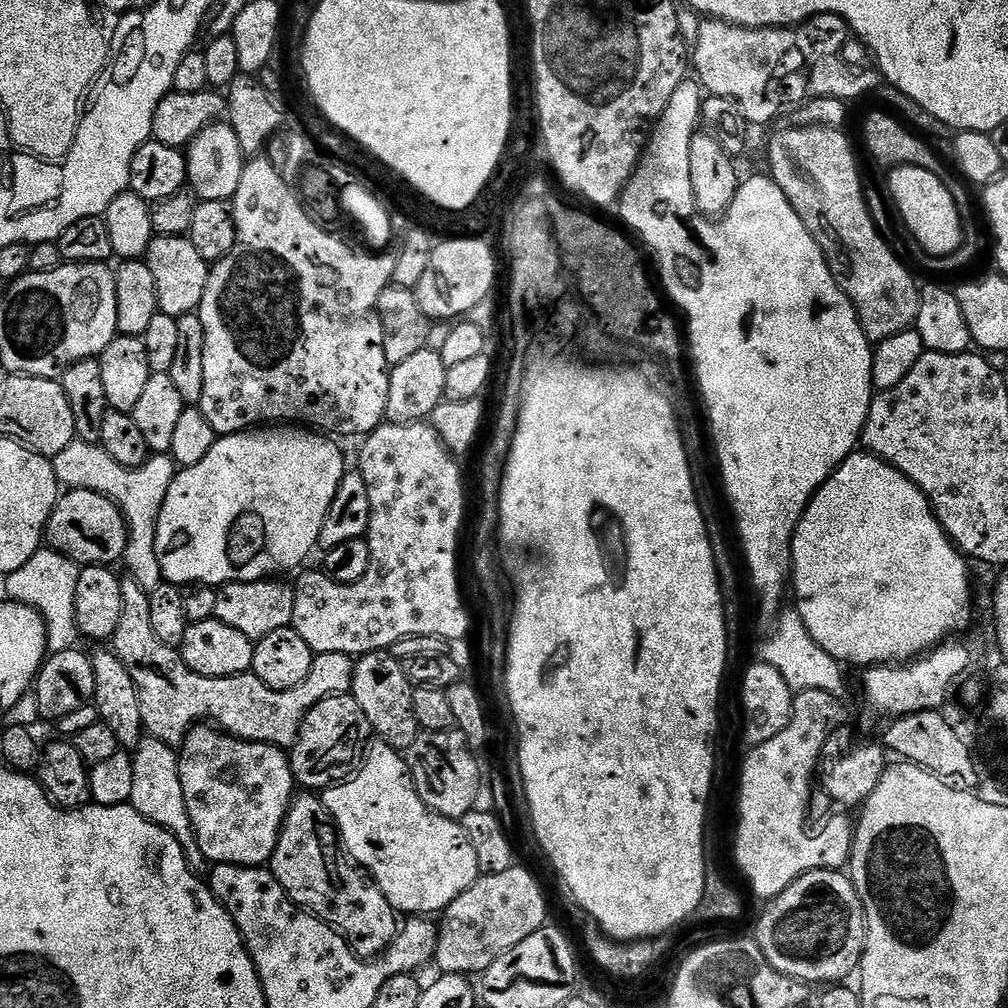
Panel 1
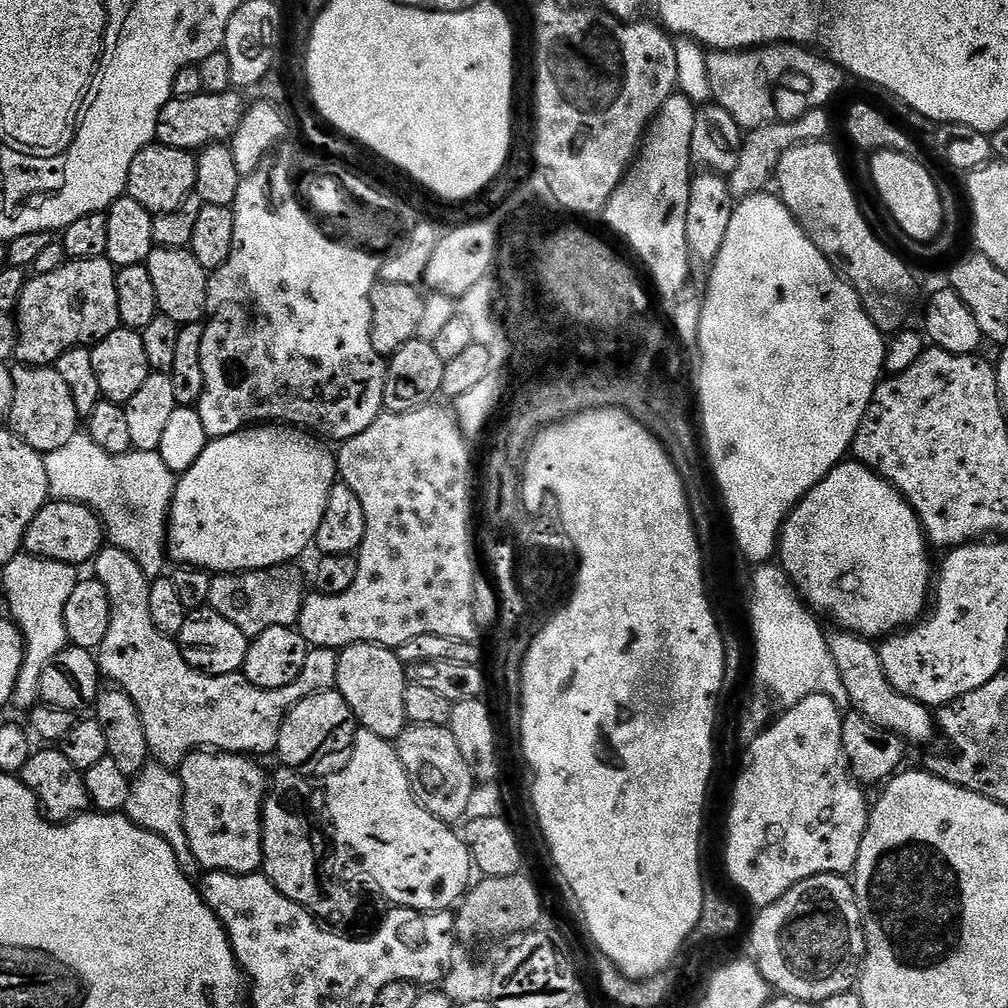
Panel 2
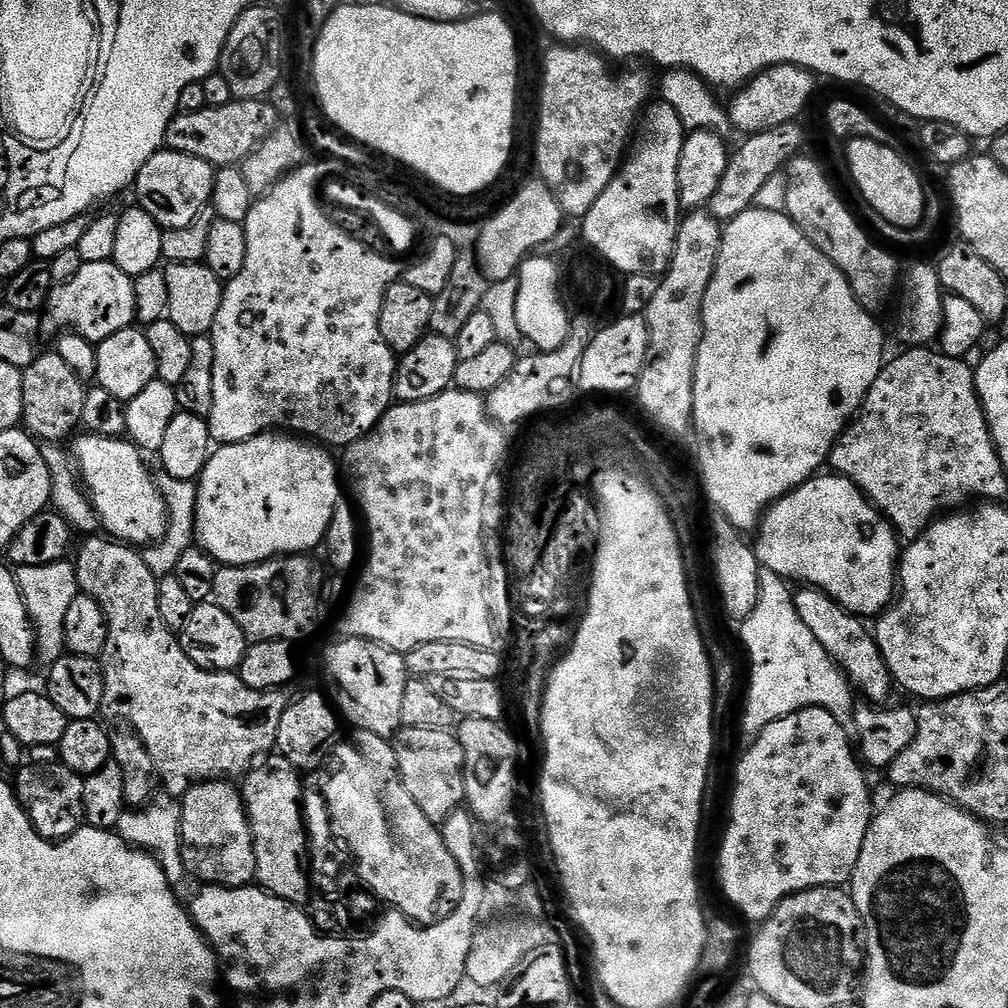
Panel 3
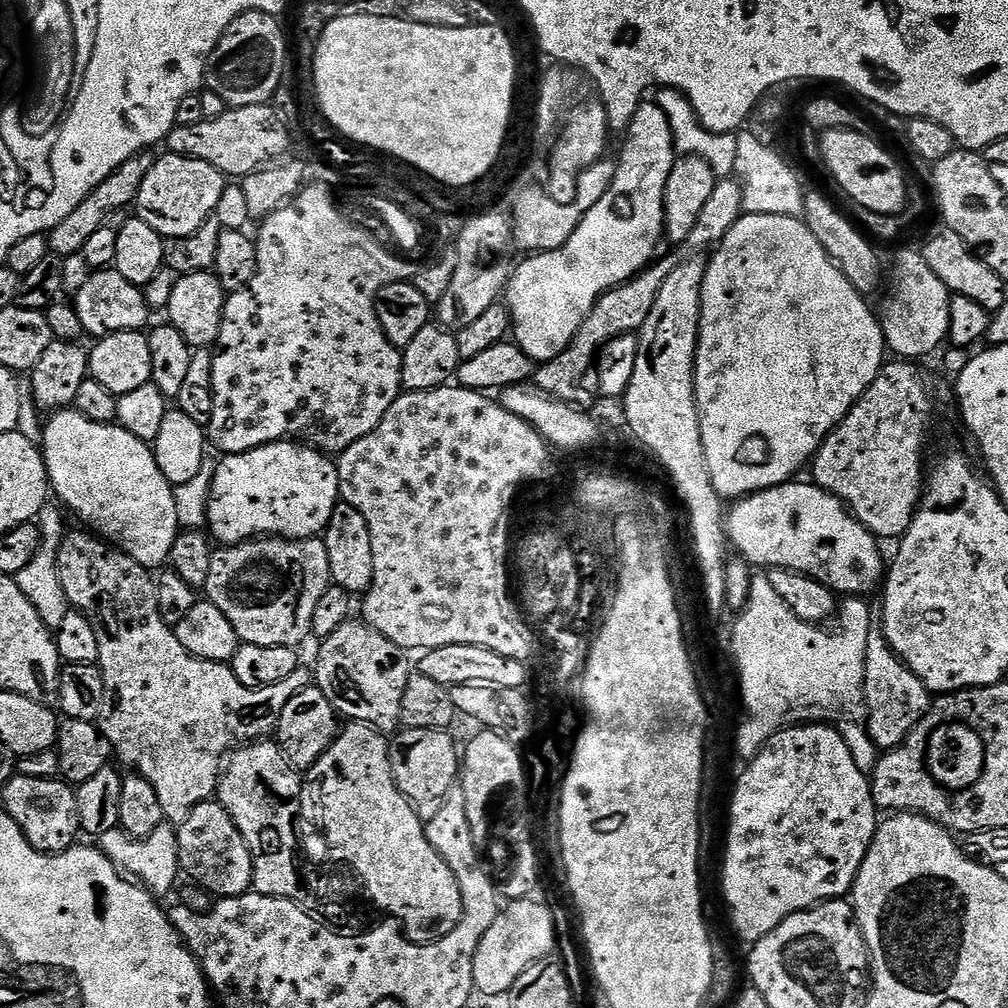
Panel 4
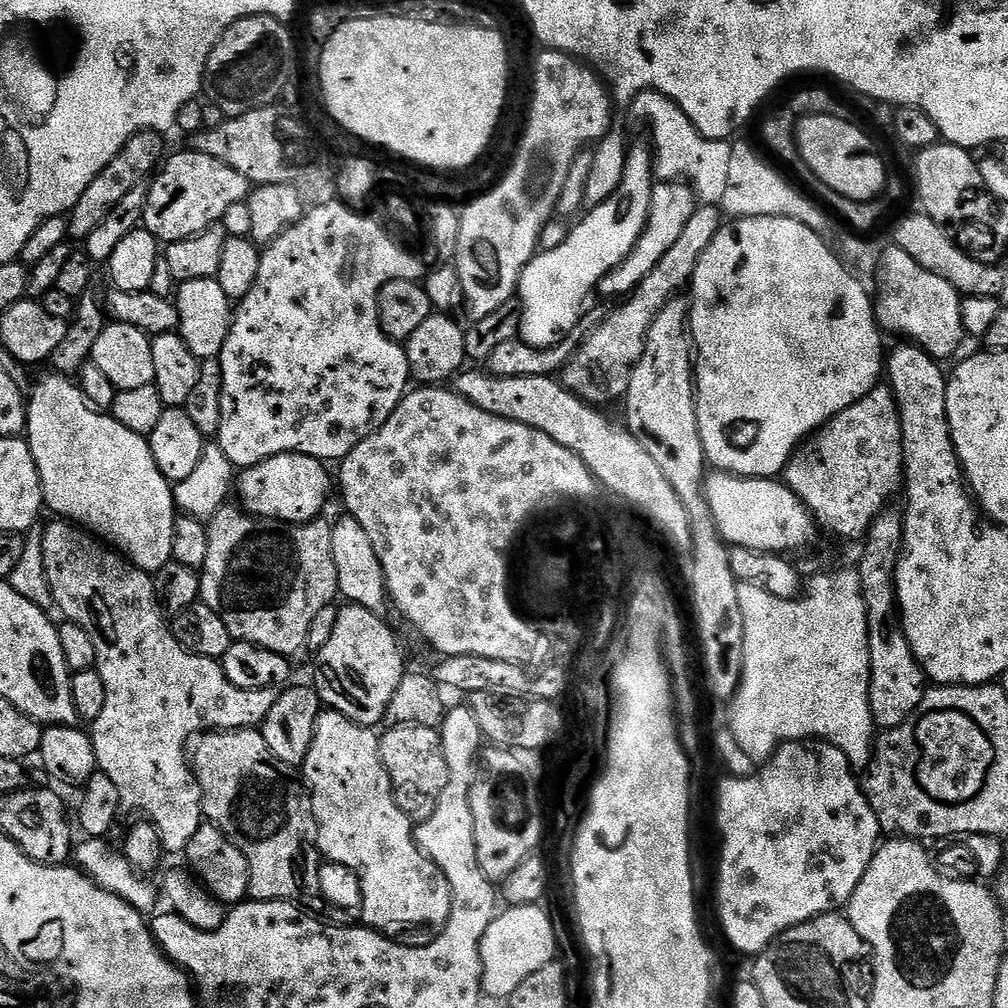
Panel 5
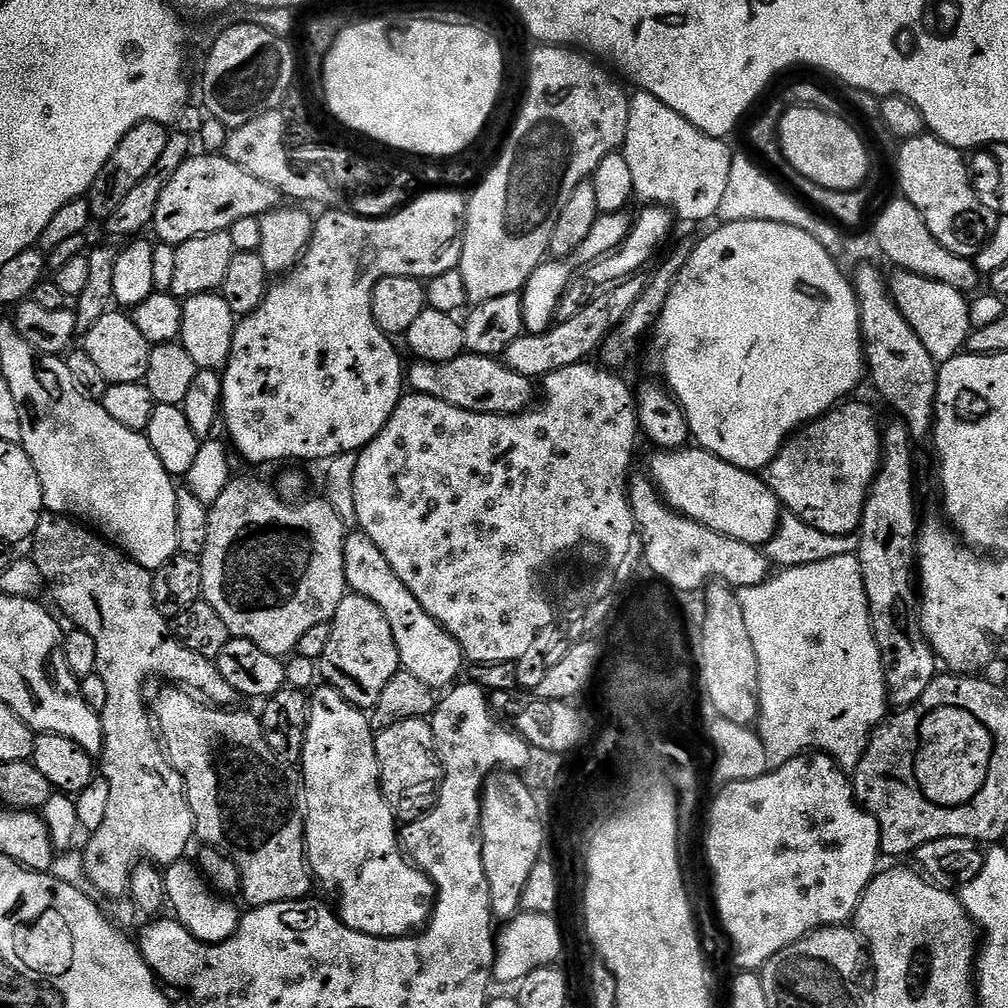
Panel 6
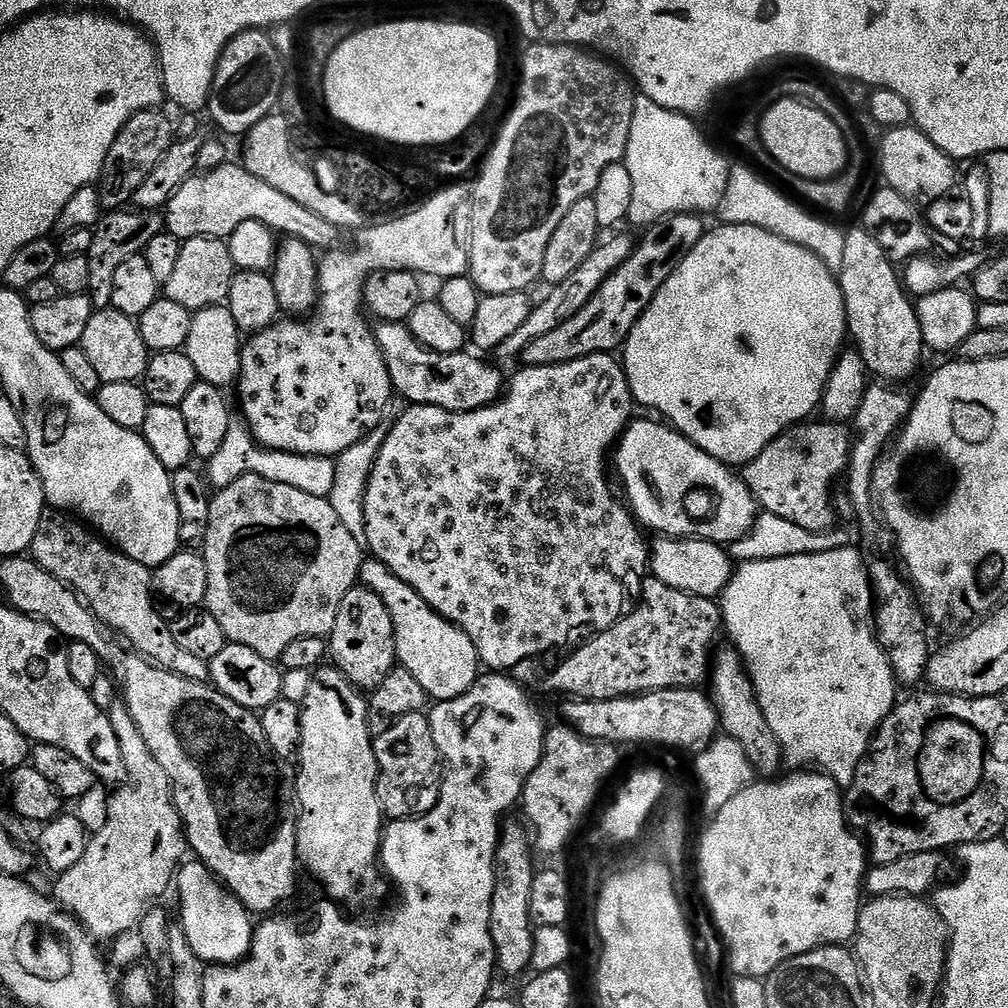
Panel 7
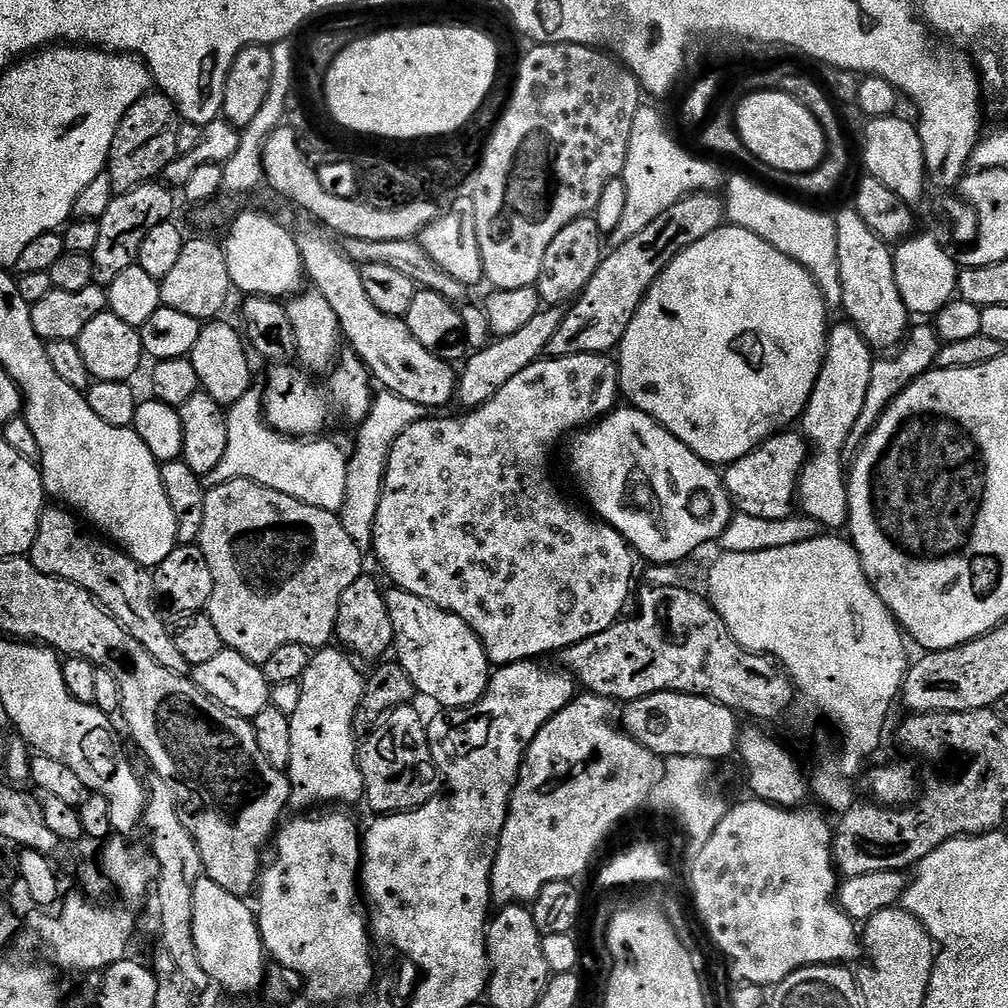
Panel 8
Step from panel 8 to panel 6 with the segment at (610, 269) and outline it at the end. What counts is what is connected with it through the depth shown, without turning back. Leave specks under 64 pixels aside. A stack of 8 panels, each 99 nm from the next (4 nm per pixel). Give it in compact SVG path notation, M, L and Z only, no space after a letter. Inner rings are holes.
M643 275L632 276L616 288L593 298L581 312L574 314L574 318L553 323L544 332L525 331L523 336L514 338L514 342L506 346L503 364L514 370L514 374L522 374L522 378L540 382L544 377L554 374L554 370L566 370L566 366L585 363L599 353L604 347L605 338L623 322L630 310L634 310L634 302L642 298L645 287Z

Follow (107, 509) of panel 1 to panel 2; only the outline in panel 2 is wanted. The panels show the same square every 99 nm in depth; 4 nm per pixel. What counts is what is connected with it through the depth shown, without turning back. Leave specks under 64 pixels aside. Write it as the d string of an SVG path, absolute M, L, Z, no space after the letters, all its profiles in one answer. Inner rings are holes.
M52 500L30 522L24 535L23 551L31 557L44 557L56 563L82 566L95 561L100 549L105 547L106 533L98 513L85 504L73 500Z

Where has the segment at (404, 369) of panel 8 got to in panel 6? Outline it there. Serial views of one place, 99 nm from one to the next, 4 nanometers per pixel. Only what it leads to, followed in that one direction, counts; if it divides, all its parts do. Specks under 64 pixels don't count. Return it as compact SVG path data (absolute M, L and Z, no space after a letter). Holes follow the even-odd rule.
M465 354L445 364L416 360L407 365L406 384L412 392L421 392L430 398L442 398L442 402L450 402L450 406L478 414L515 416L518 412L529 411L534 404L534 381L522 378L522 374L514 374L514 370L491 356Z

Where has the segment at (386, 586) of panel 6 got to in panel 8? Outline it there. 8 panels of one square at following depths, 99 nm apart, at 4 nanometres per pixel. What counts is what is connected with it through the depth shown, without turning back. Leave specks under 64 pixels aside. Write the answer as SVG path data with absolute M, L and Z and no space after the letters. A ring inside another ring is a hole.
M392 586L384 597L394 626L394 652L400 655L398 662L410 674L417 693L444 710L469 708L478 703L488 689L490 665L474 630L462 618L426 602L426 598L418 598L418 594Z

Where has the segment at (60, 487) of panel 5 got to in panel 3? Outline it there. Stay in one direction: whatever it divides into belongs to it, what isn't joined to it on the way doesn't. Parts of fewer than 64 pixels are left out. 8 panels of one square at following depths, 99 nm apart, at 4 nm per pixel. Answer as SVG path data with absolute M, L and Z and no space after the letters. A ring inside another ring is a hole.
M77 435L71 441L73 444L72 448L70 447L70 456L78 469L79 479L86 489L88 501L92 504L92 512L100 519L101 526L105 528L103 531L111 539L129 546L147 546L162 539L168 529L166 502L160 493L157 477L155 475L152 477L148 473L147 466L144 465L143 458L145 459L145 457L142 455L141 449L124 438L111 440L105 436L83 435Z

